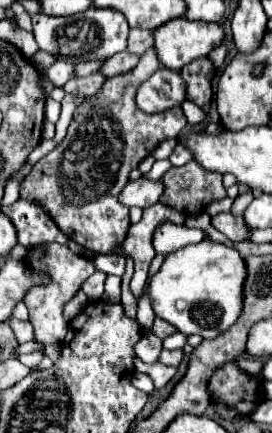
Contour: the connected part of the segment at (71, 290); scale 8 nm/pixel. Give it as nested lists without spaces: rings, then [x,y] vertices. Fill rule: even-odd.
[[[51,244],[51,246],[41,246],[33,248],[29,256],[25,258],[29,266],[35,266],[37,270],[51,270],[51,284],[49,286],[37,286],[27,292],[27,298],[23,300],[25,306],[29,308],[29,322],[33,324],[34,340],[44,344],[60,344],[65,338],[68,330],[68,322],[63,318],[63,306],[79,292],[81,284],[95,272],[95,266],[85,260],[83,256],[73,254],[67,246]]]

